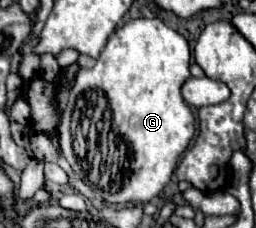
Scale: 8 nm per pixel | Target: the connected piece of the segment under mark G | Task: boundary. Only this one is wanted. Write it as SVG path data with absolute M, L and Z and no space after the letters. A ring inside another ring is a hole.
M157 17L155 19L131 19L123 27L115 29L115 33L109 37L105 49L101 51L97 63L91 69L79 71L77 83L71 89L69 103L63 111L59 127L57 127L59 147L61 147L63 157L77 171L77 175L93 191L101 193L101 197L107 203L117 203L117 205L119 203L147 203L153 197L157 197L161 193L161 189L169 183L183 151L187 149L191 137L195 135L195 117L193 117L189 105L185 103L185 99L181 97L181 85L189 77L189 61L191 61L191 49L189 49L187 39L181 33L167 27ZM109 107L113 109L113 129L117 129L117 133L111 129L111 125L105 125L107 117L103 117L103 115L109 115L109 123L111 123L111 109ZM71 113L81 115L81 119L77 121L81 131L77 131L77 127L73 127L73 137L71 137L71 127L69 127Z

